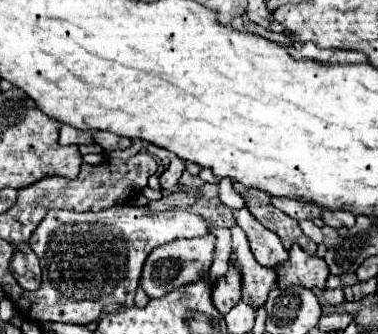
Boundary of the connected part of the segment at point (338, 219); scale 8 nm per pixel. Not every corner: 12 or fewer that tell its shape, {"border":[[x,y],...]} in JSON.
{"border":[[324,211],[322,221],[330,227],[352,229],[352,213]]}

